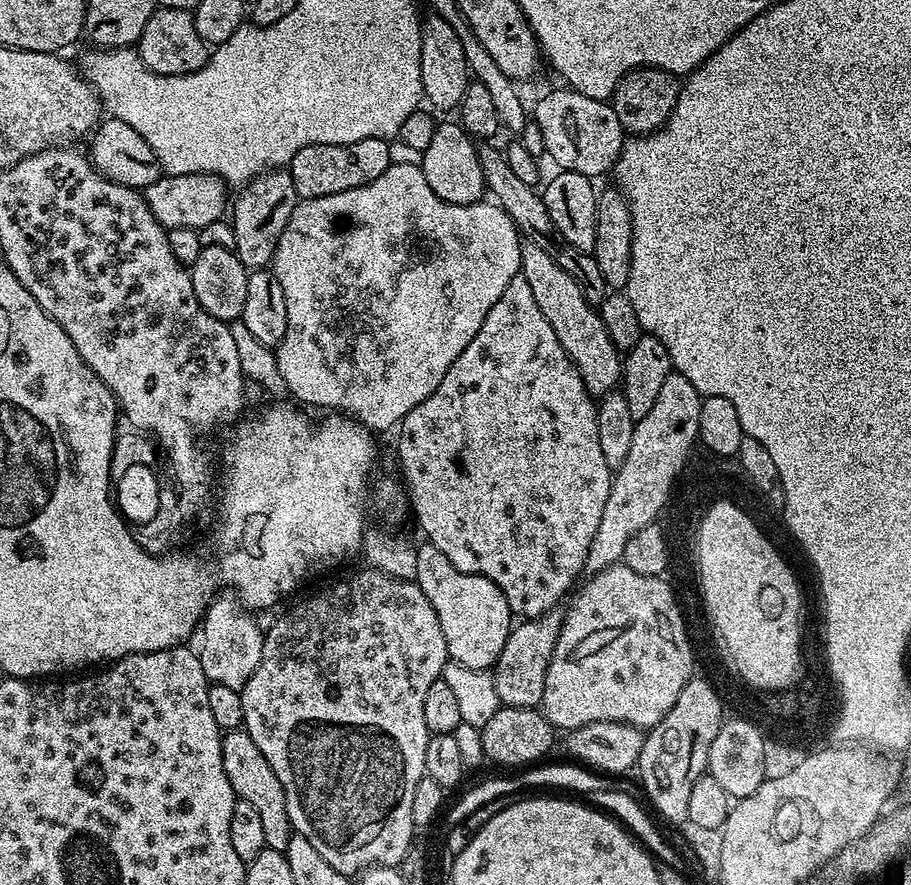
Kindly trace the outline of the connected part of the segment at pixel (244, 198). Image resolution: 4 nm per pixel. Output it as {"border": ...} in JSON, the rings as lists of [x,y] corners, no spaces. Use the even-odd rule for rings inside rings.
{"border":[[[274,168],[262,176],[255,176],[237,192],[240,193],[237,196],[235,193],[230,204],[236,257],[249,270],[268,268],[274,258],[278,238],[282,238],[282,230],[286,230],[286,222],[290,222],[290,214],[294,214],[298,203],[294,178],[284,168]]]}

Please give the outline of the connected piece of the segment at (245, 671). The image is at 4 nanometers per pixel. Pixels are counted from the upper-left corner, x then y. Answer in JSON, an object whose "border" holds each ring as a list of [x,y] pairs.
{"border":[[[217,595],[212,603],[208,605],[208,610],[204,614],[202,621],[202,632],[204,628],[204,641],[198,647],[198,655],[202,662],[202,670],[206,674],[209,684],[218,686],[230,686],[234,689],[241,689],[246,686],[246,682],[254,670],[257,669],[258,662],[261,661],[262,646],[264,645],[264,630],[258,626],[253,613],[240,603],[235,595]]]}

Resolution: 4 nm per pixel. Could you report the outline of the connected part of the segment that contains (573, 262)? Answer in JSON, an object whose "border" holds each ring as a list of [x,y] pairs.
{"border":[[[484,142],[478,148],[478,162],[484,171],[484,187],[490,193],[491,199],[499,204],[501,208],[504,208],[506,214],[510,214],[510,218],[516,223],[523,237],[532,240],[538,246],[542,246],[542,250],[546,250],[546,254],[550,254],[550,258],[554,258],[554,262],[558,262],[558,266],[562,266],[562,270],[566,270],[566,274],[570,274],[570,278],[574,278],[574,282],[578,282],[578,290],[582,290],[582,298],[586,298],[586,302],[590,302],[593,306],[599,306],[604,301],[606,285],[602,274],[598,271],[598,262],[591,252],[578,250],[560,237],[558,230],[554,226],[554,221],[550,218],[550,210],[546,210],[543,195],[536,188],[526,186],[526,182],[520,181],[514,175],[514,170],[510,170],[503,151],[499,147],[496,149],[494,145],[495,143],[492,142]]]}

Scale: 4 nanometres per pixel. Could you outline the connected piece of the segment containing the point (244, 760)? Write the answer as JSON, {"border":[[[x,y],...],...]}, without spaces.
{"border":[[[243,730],[224,732],[220,737],[222,742],[222,766],[226,770],[226,778],[230,778],[230,786],[234,790],[237,800],[250,802],[254,811],[262,818],[262,826],[266,829],[265,848],[272,848],[276,852],[283,852],[290,846],[290,838],[294,834],[290,814],[286,814],[286,790],[282,790],[282,782],[278,782],[278,774],[274,774],[270,762],[258,750],[254,738]]]}

